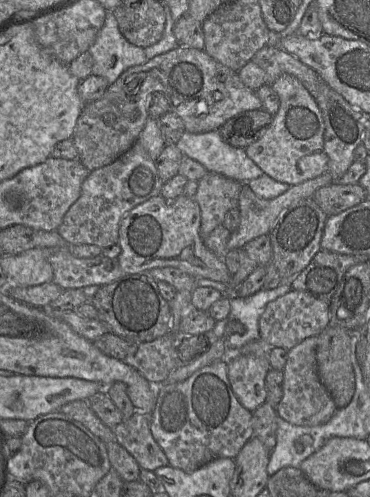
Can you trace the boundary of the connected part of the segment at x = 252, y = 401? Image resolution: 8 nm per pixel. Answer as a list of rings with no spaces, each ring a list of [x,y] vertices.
[[[238,355],[228,363],[227,376],[241,405],[254,412],[266,402],[265,378],[270,370],[267,356]]]

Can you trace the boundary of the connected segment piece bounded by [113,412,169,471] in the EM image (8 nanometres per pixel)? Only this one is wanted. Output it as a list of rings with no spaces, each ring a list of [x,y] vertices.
[[[135,412],[113,428],[116,441],[137,461],[142,469],[154,471],[169,461],[150,430],[151,413]]]

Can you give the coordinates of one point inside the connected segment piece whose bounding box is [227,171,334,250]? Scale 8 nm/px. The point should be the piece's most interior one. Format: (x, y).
(258, 216)

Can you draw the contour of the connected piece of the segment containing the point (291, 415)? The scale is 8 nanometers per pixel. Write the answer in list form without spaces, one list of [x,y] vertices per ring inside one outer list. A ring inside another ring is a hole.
[[[309,337],[291,348],[283,369],[283,396],[276,406],[277,415],[297,426],[317,426],[328,422],[337,407],[317,371],[318,337]]]

